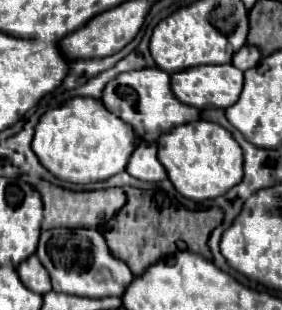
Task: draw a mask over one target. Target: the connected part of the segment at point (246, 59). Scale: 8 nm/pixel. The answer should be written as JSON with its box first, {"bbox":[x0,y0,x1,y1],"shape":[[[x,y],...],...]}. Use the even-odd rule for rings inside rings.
{"bbox":[233,45,261,71],"shape":[[[243,45],[233,57],[233,65],[247,71],[247,69],[255,67],[259,63],[259,59],[261,59],[261,51],[255,45]]]}

